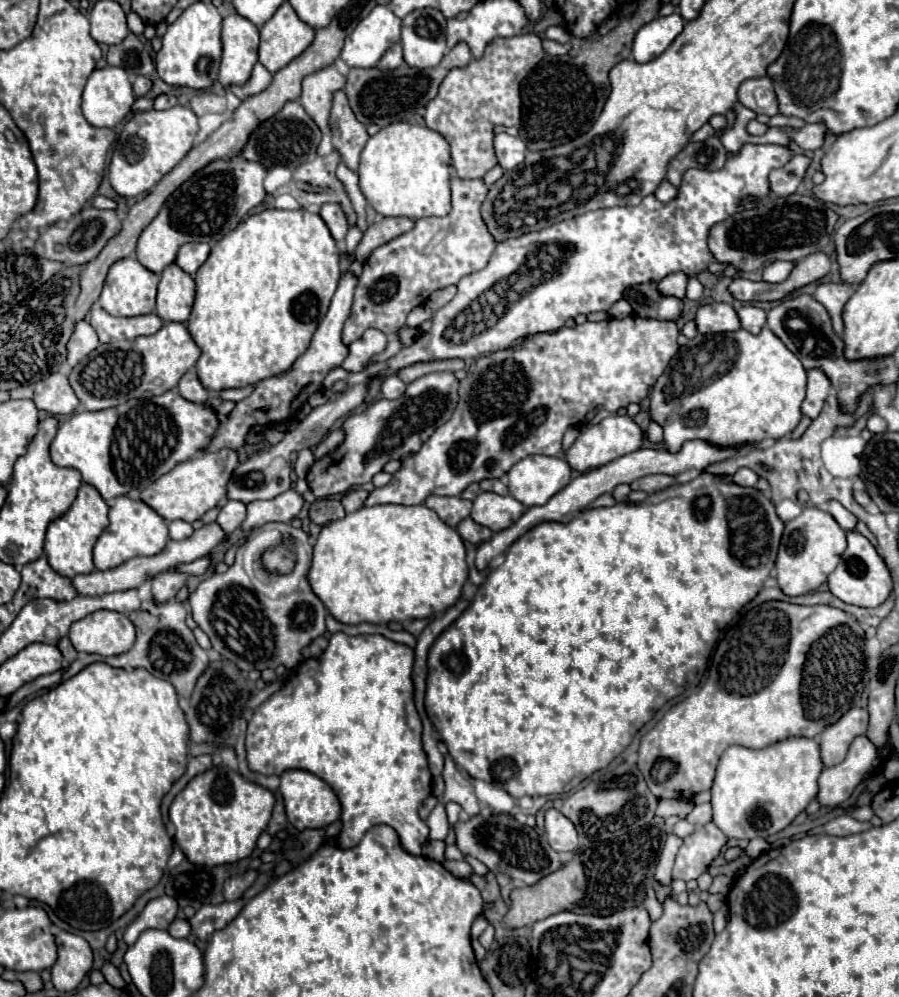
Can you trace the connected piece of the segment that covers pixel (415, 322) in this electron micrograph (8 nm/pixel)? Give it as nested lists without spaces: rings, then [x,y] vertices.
[[[417,306],[417,308],[413,308],[413,310],[409,312],[407,324],[409,324],[409,326],[419,326],[419,324],[423,324],[423,322],[429,320],[429,318],[431,318],[431,308],[427,308],[427,306]]]

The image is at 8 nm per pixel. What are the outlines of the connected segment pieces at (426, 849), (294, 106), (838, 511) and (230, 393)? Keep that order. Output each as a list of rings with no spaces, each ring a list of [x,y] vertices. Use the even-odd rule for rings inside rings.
[[[429,840],[429,842],[423,846],[423,856],[441,862],[441,842],[437,842],[437,840]]]
[[[287,102],[281,112],[277,112],[269,120],[261,122],[259,130],[255,130],[251,134],[251,138],[249,138],[247,146],[243,148],[241,156],[245,160],[261,162],[265,168],[291,166],[293,158],[295,158],[295,166],[299,166],[299,164],[307,162],[315,154],[319,142],[321,142],[321,130],[311,120],[311,116],[303,110],[303,106],[299,102]],[[261,132],[265,132],[265,134],[261,134]]]
[[[829,500],[829,514],[833,514],[833,518],[839,522],[841,528],[845,530],[855,530],[855,524],[857,524],[857,518],[845,510],[837,500]]]
[[[245,386],[245,388],[235,388],[235,390],[223,390],[219,396],[221,396],[221,400],[239,402],[239,400],[247,398],[251,392],[253,392],[253,386]]]

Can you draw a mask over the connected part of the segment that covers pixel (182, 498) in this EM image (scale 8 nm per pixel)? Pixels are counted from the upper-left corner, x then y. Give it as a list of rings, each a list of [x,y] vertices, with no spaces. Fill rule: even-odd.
[[[223,448],[217,452],[201,452],[195,458],[177,464],[171,472],[163,474],[157,482],[149,484],[139,494],[139,500],[145,502],[147,506],[151,506],[167,522],[171,522],[171,520],[195,522],[207,510],[215,508],[221,498],[225,498],[225,486],[229,482],[229,474],[233,472],[233,466],[237,466],[237,462],[239,462],[237,454],[229,448]]]

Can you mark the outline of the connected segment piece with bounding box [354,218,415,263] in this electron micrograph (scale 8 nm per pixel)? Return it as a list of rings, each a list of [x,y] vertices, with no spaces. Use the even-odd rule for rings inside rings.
[[[383,218],[375,224],[371,224],[365,234],[363,240],[359,242],[359,246],[354,251],[354,256],[357,261],[364,263],[371,254],[371,250],[383,246],[385,242],[409,232],[415,226],[413,220],[409,218]]]

